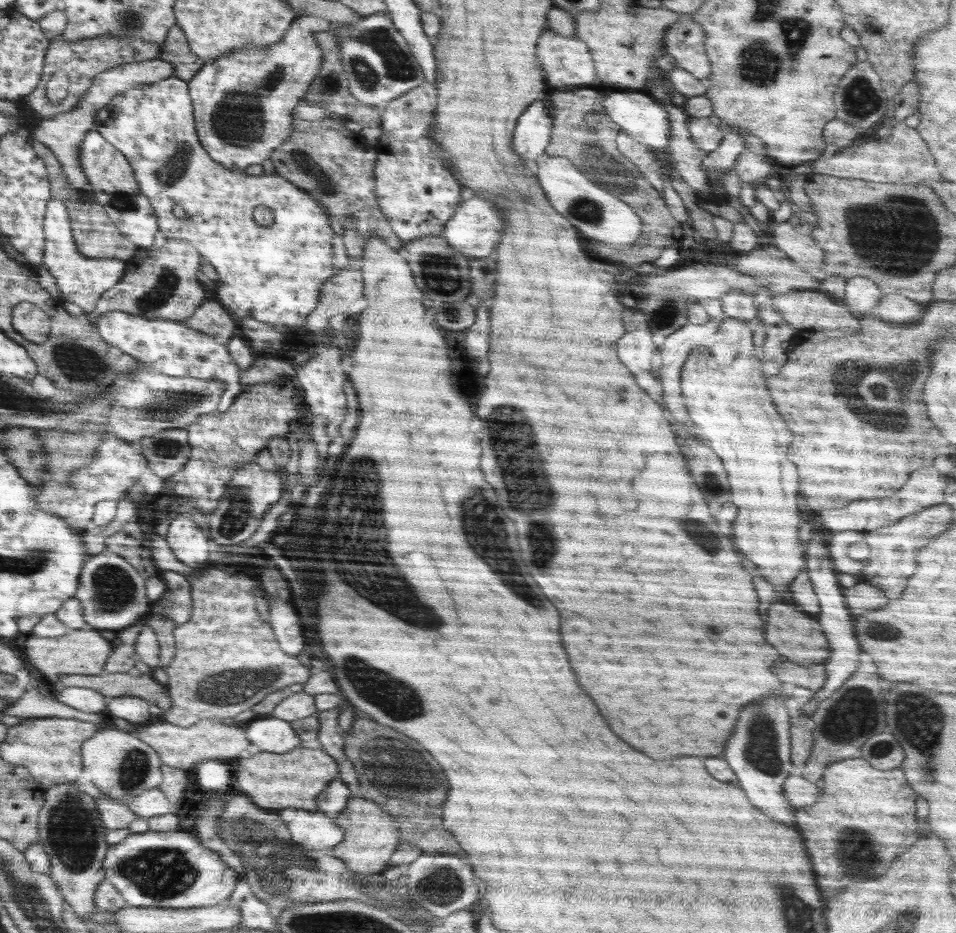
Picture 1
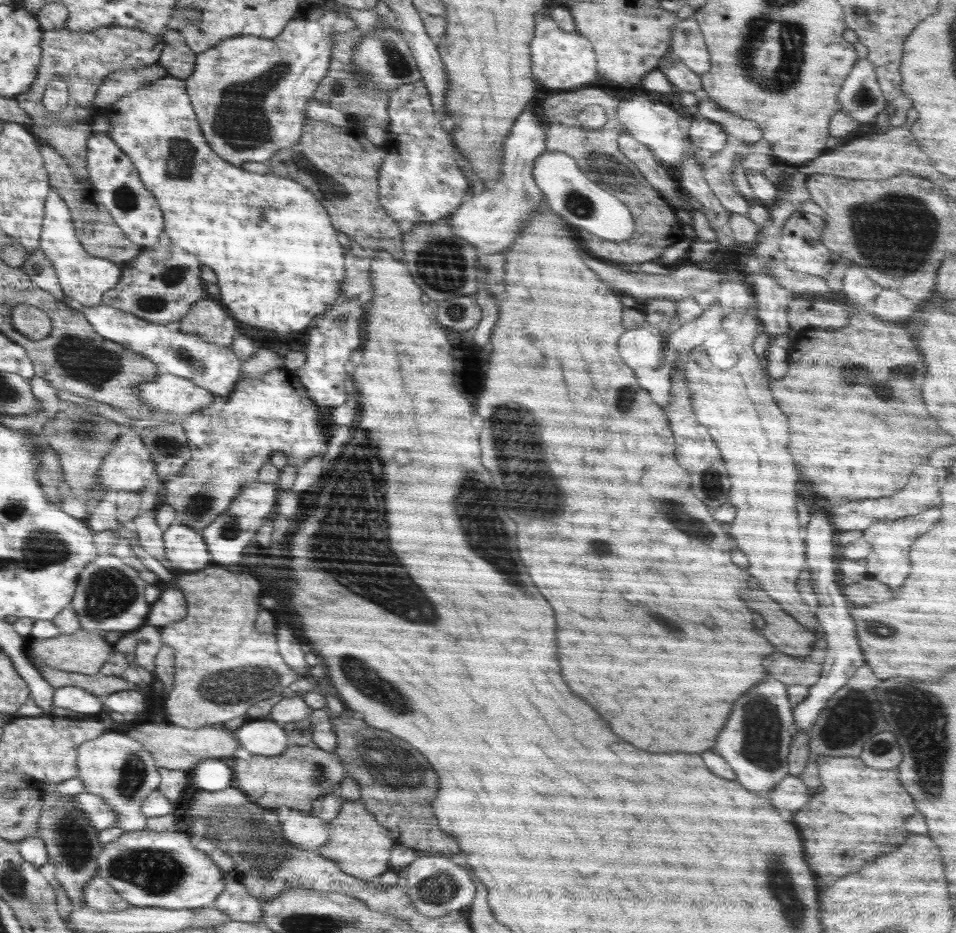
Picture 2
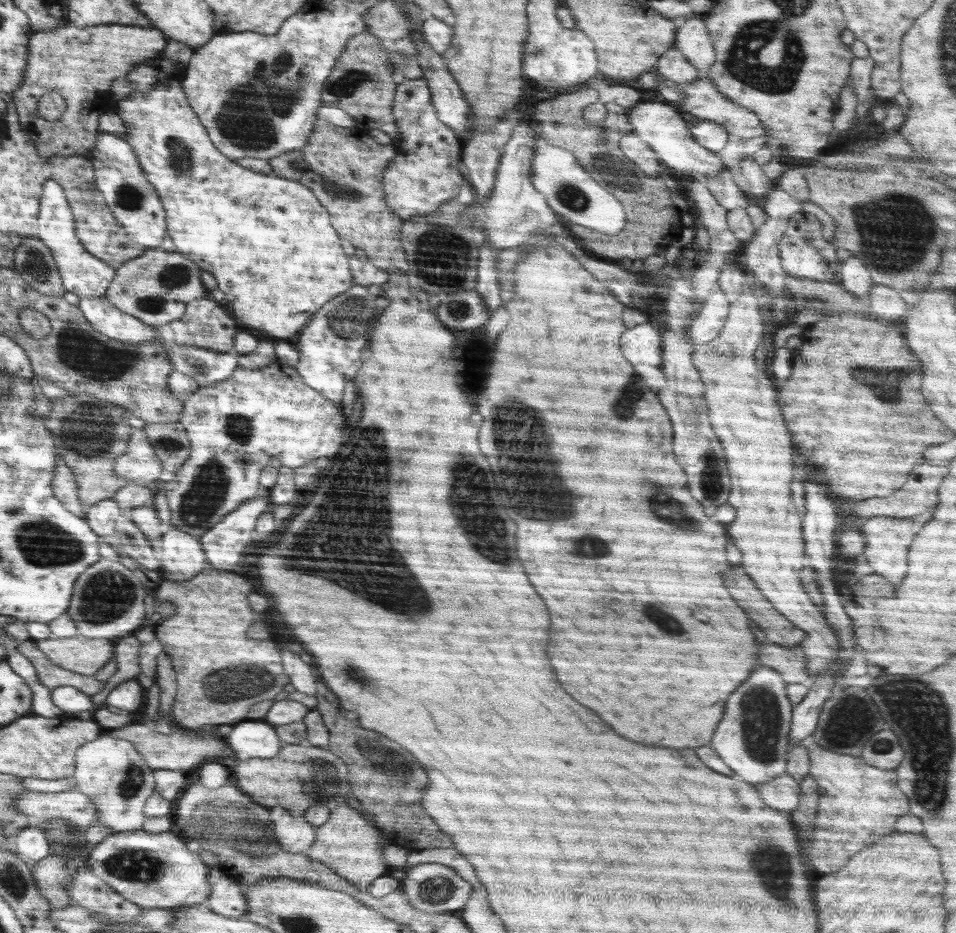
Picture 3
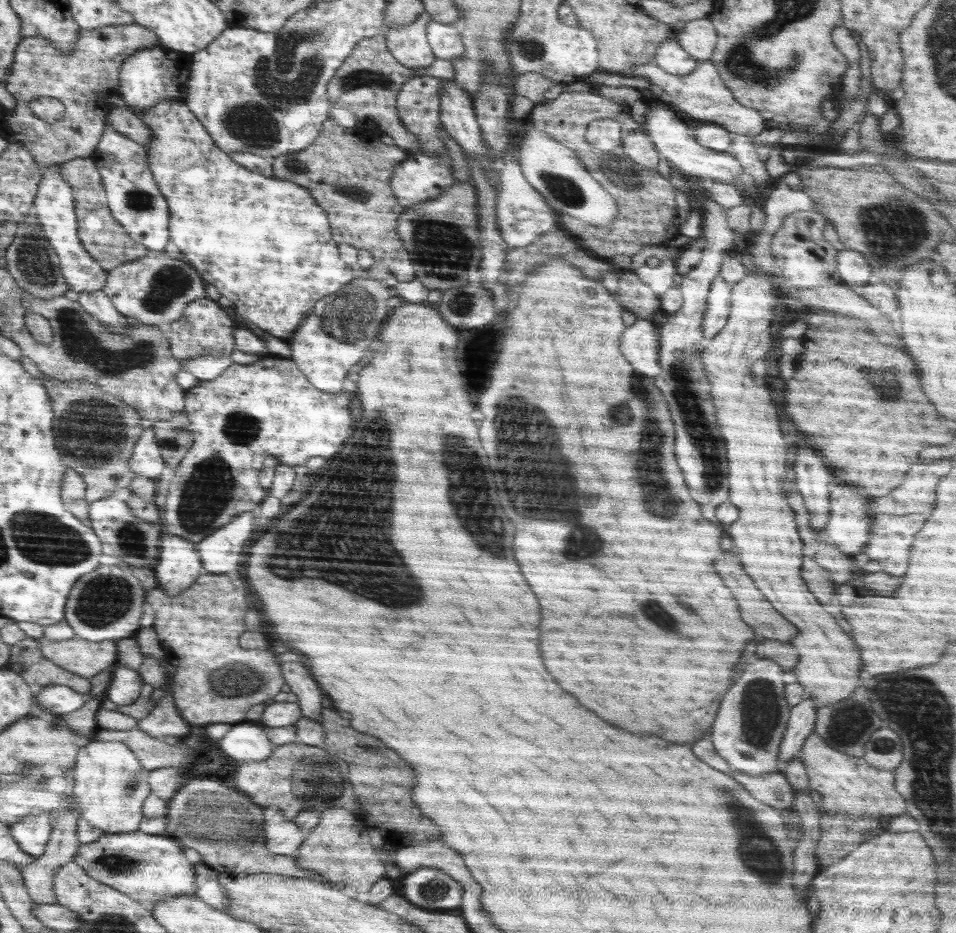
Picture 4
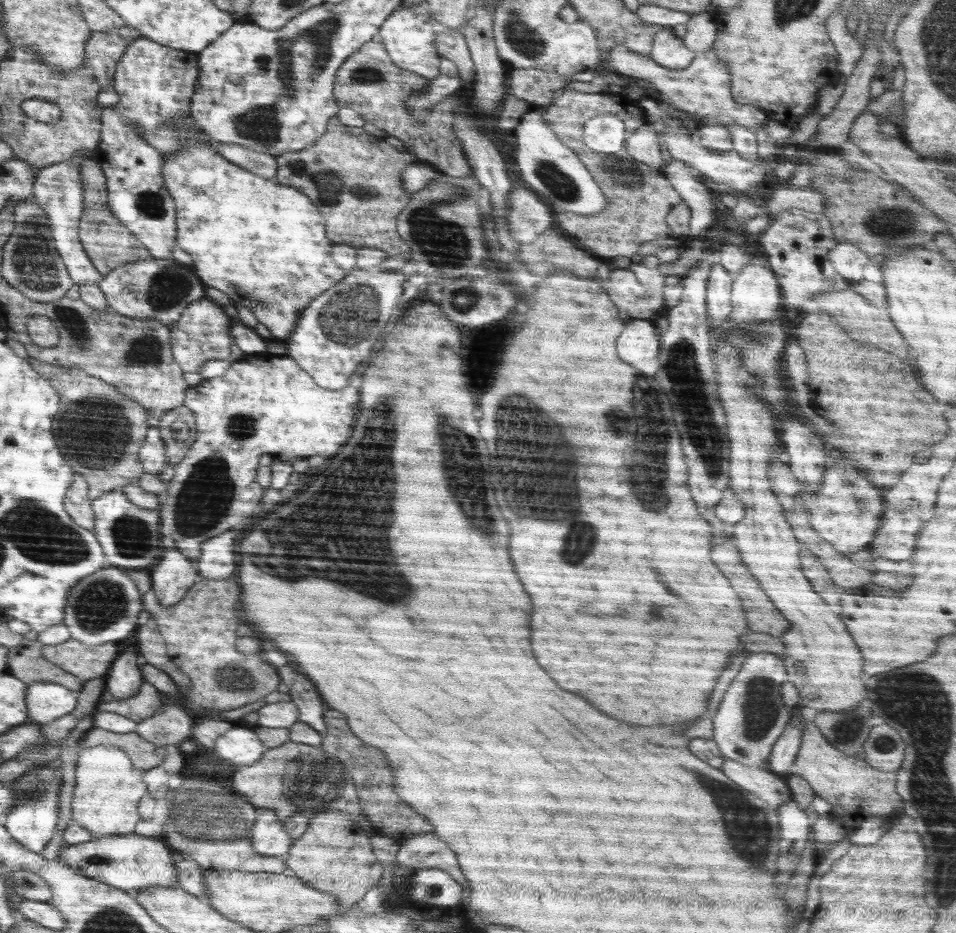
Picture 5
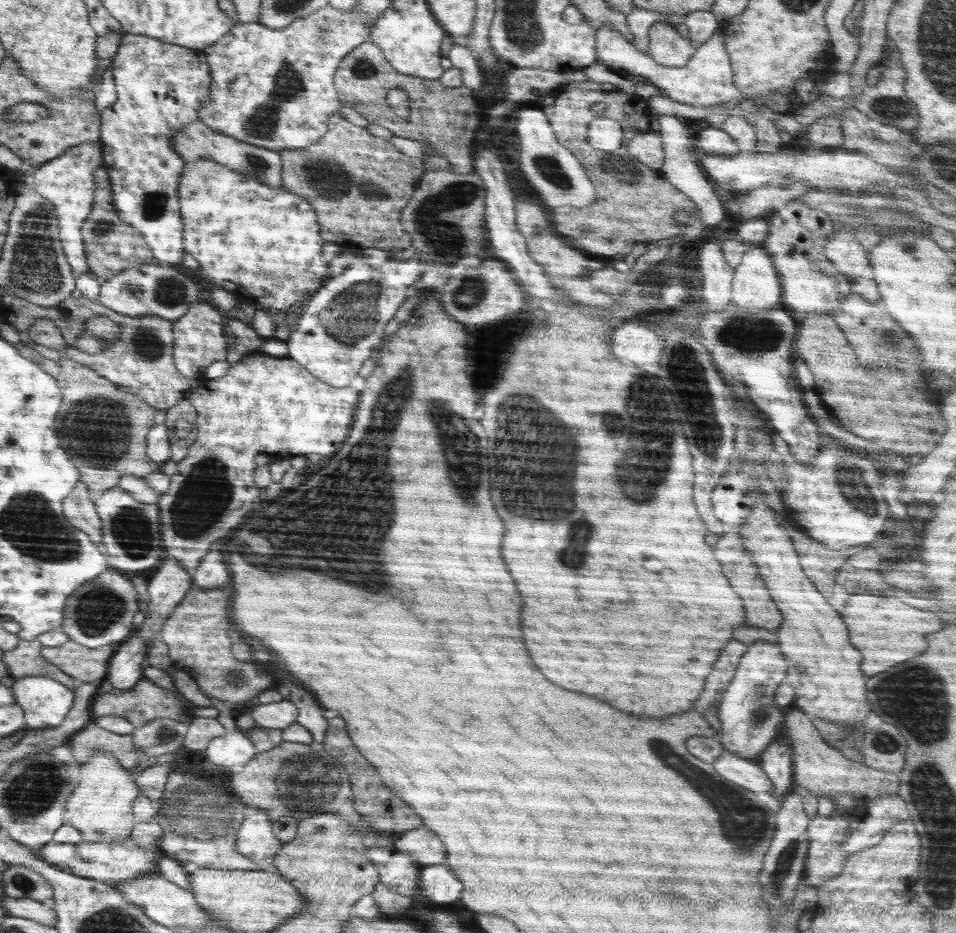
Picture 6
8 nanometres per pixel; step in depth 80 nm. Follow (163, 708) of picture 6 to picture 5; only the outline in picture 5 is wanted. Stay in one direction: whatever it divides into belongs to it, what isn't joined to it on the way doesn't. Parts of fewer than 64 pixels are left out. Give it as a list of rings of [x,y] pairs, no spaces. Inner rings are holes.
[[[145,682],[139,692],[130,698],[98,702],[95,712],[114,712],[139,723],[152,717],[161,708],[160,697],[161,692],[152,683]]]

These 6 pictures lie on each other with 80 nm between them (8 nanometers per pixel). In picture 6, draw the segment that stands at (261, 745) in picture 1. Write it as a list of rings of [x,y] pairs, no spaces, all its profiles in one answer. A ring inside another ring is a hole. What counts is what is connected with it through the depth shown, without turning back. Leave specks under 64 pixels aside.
[[[240,729],[212,739],[203,751],[204,762],[230,770],[239,769],[256,755],[256,749],[248,738],[247,731]]]

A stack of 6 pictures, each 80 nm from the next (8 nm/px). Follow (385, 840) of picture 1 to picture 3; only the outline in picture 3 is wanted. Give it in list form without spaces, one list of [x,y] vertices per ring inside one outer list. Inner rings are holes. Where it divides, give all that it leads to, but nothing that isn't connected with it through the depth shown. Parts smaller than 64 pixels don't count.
[[[339,804],[324,824],[316,829],[315,841],[305,852],[311,860],[317,860],[331,868],[338,876],[361,889],[369,886],[380,876],[389,872],[388,864],[380,854],[378,835],[380,829],[370,825],[364,815],[346,804]]]

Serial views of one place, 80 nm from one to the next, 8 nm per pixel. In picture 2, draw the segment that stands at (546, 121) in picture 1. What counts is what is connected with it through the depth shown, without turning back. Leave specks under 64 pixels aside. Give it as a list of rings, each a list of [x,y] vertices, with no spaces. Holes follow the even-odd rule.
[[[524,110],[514,122],[508,138],[504,140],[504,156],[500,164],[500,182],[492,190],[486,190],[480,196],[474,196],[470,202],[462,203],[456,212],[451,214],[453,233],[470,244],[476,244],[484,254],[494,254],[506,250],[514,240],[518,230],[526,224],[528,218],[545,204],[543,194],[534,184],[532,166],[534,160],[547,150],[545,140],[548,138],[546,124],[538,118],[534,110]]]

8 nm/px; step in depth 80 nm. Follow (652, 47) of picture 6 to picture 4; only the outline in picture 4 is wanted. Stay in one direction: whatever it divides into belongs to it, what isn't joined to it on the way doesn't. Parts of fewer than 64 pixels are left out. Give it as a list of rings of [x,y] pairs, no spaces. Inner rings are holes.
[[[676,37],[666,39],[656,49],[655,63],[660,69],[675,75],[687,75],[696,70],[698,62],[680,46]]]

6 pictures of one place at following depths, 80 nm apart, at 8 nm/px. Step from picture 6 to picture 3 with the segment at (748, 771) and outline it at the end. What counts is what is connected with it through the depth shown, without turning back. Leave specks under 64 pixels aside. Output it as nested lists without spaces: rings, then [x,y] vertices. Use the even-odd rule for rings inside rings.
[[[788,773],[754,786],[766,806],[794,810],[799,805],[801,786]]]

